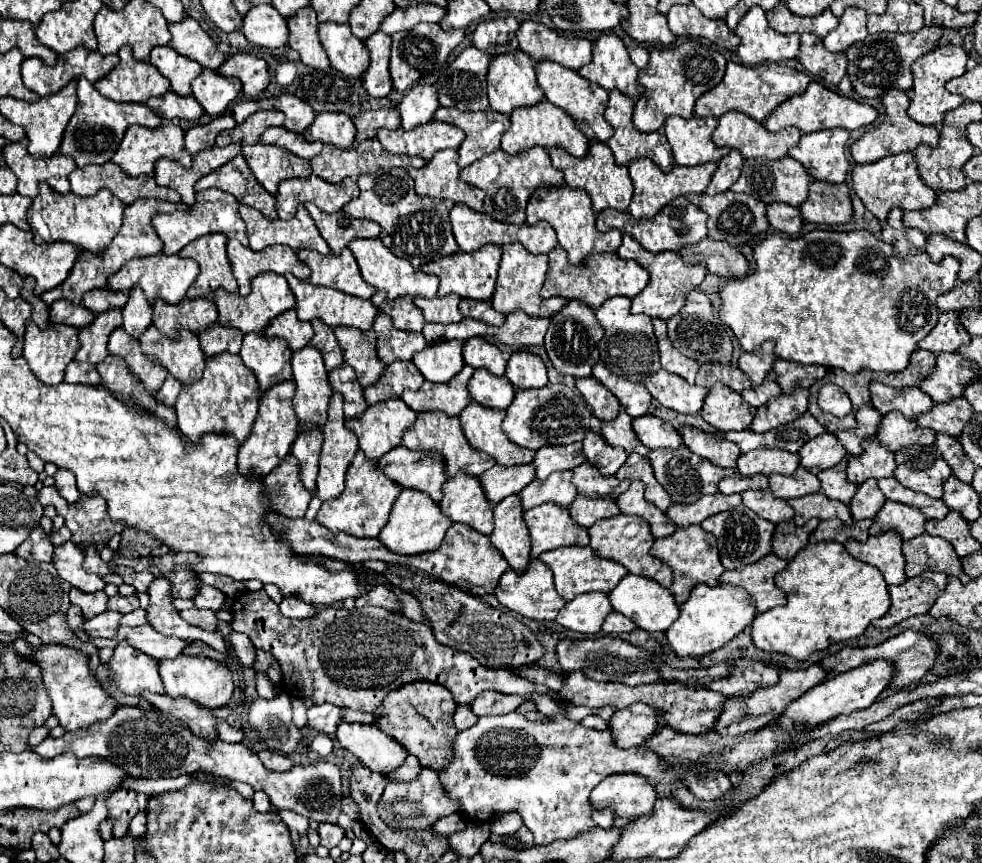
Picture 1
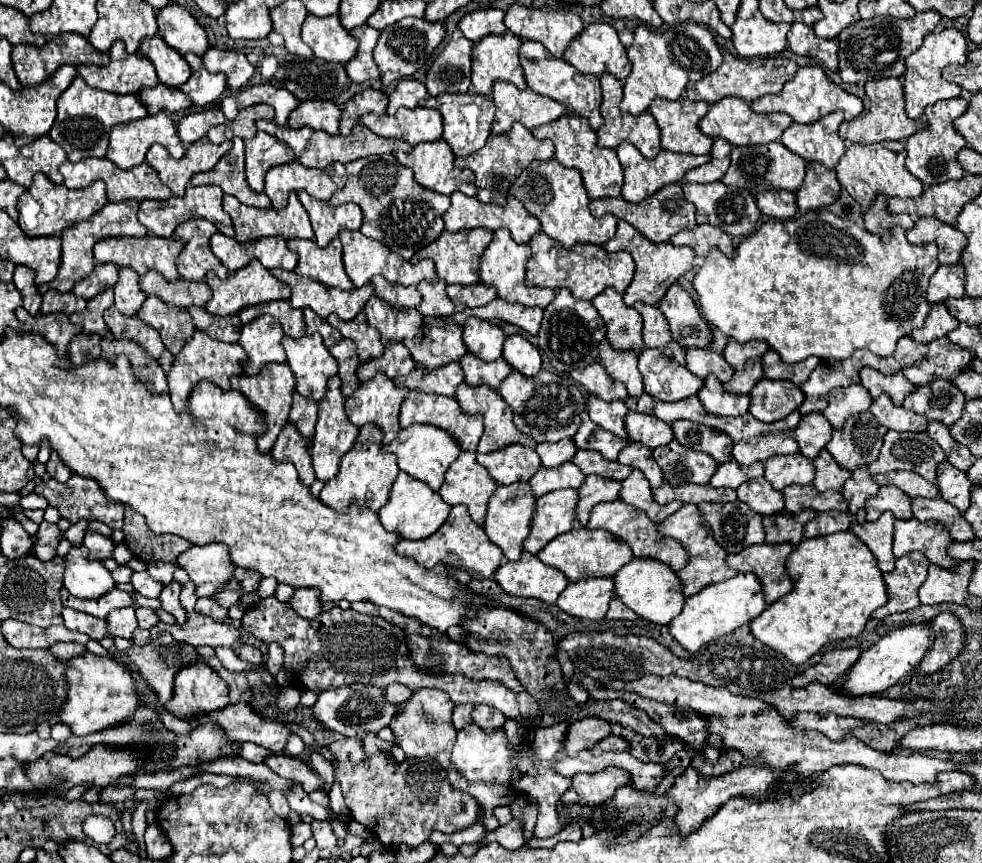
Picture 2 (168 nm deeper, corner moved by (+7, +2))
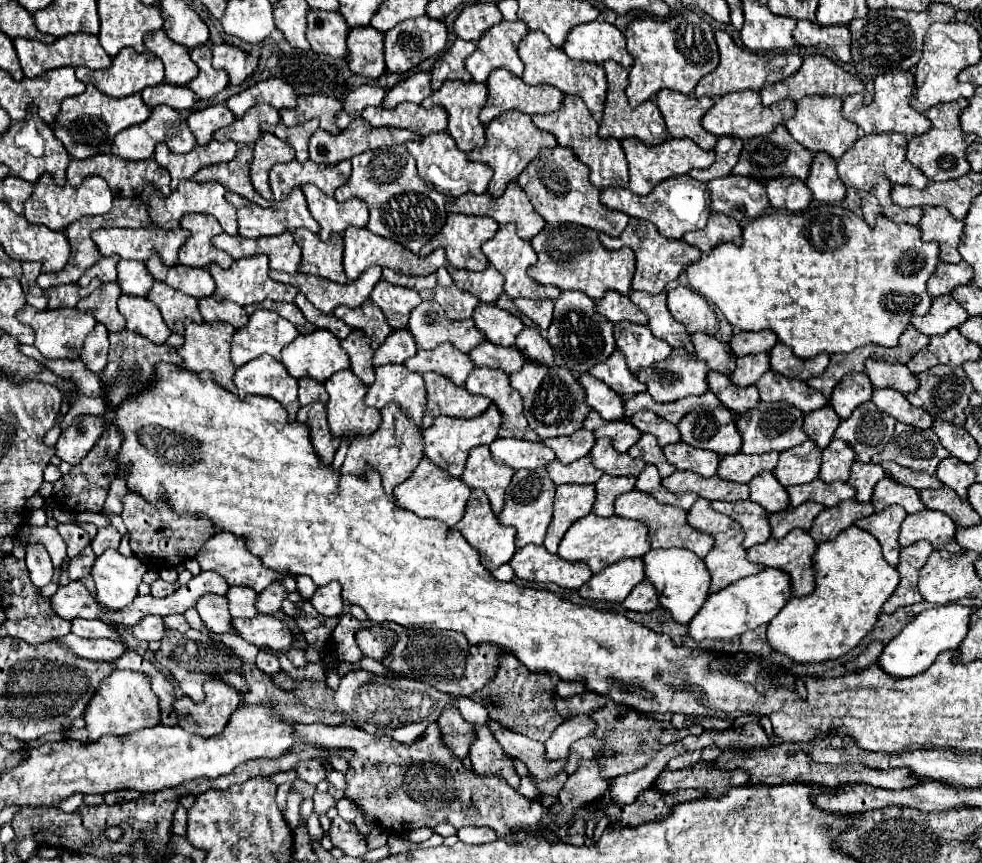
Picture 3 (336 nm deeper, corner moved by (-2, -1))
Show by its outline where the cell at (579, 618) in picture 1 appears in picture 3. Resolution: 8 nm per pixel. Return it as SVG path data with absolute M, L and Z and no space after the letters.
M642 558L622 560L602 572L594 574L580 590L580 598L592 602L612 602L620 604L632 592L632 588L644 580Z

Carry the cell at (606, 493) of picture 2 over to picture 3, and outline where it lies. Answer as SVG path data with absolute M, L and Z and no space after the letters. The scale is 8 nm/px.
M604 474L598 482L596 482L596 502L592 512L596 516L612 516L614 514L614 500L620 494L626 494L630 490L634 490L636 478L632 476L608 476Z

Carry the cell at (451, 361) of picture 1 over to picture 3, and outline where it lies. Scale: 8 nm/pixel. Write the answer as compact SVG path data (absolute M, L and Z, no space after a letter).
M422 302L410 314L408 324L418 348L434 350L436 346L448 342L460 352L470 352L486 338L474 328L474 320L450 320L434 302Z

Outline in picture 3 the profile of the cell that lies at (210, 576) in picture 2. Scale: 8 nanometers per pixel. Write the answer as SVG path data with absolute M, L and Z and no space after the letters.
M216 532L208 540L208 544L202 546L202 552L198 552L196 560L202 570L212 570L226 578L228 586L250 586L256 592L262 592L266 584L276 582L282 576L278 572L270 572L270 568L262 568L262 562L256 556L250 556L250 552L246 552L244 540L238 540L238 536L234 536L232 532Z

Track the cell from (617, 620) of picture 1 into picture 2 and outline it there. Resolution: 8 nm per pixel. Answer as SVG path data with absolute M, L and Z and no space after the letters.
M619 597L611 599L611 607L607 611L607 619L615 621L615 619L637 619L637 613L631 611Z

